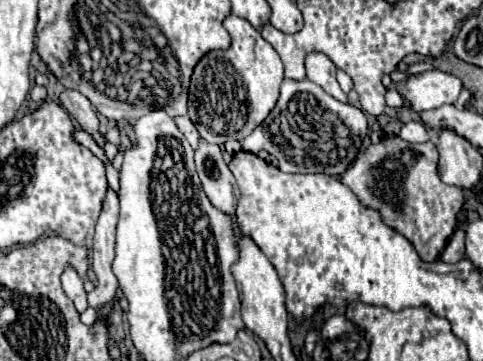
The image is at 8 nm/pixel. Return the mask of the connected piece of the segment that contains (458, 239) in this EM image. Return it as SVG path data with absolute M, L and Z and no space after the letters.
M456 229L454 235L450 237L446 249L442 251L440 259L442 259L444 263L456 263L456 261L464 259L464 239L466 239L464 229Z

